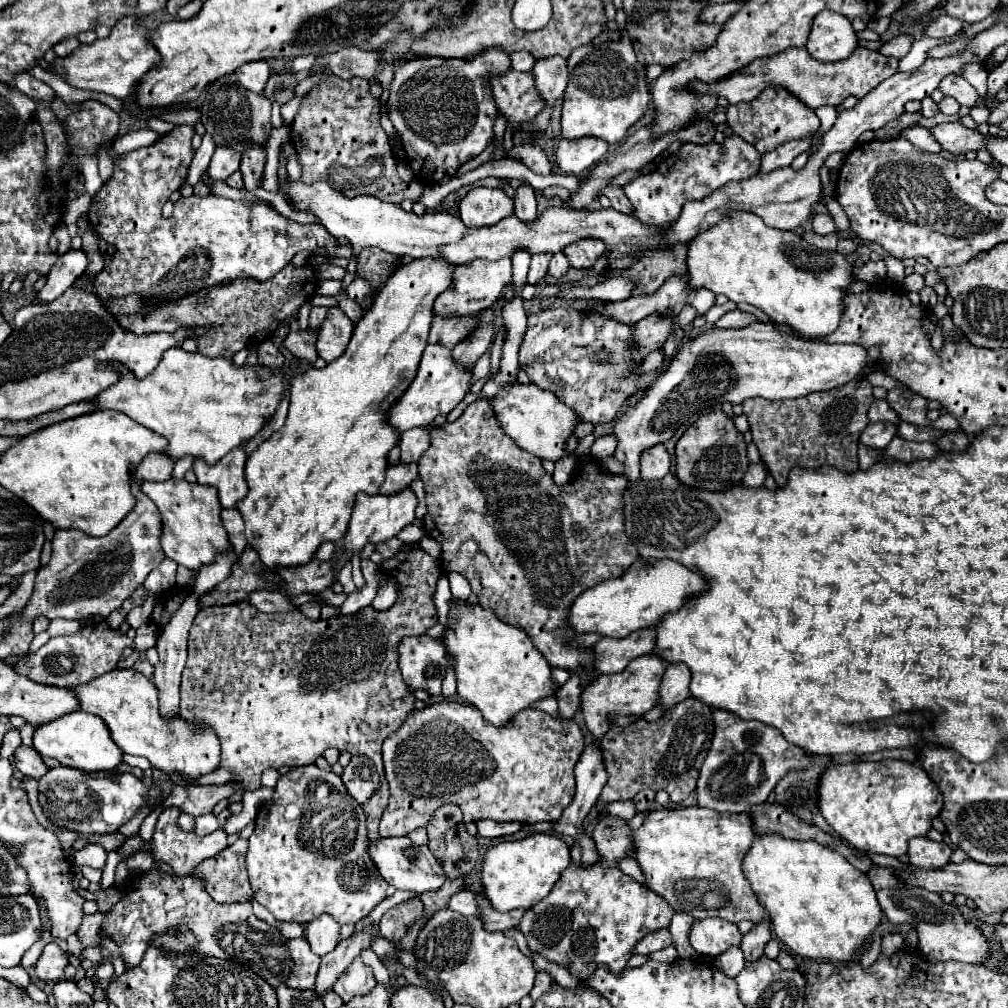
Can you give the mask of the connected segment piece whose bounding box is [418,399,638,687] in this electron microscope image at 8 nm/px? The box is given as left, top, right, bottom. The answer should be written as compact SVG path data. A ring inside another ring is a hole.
M484 399L474 401L472 405L466 407L466 411L454 421L454 427L432 427L430 431L432 435L432 445L430 449L422 455L422 459L418 461L418 469L420 469L420 479L424 481L424 491L426 491L426 505L428 505L428 513L424 517L424 531L426 535L430 535L432 539L436 539L442 547L440 553L440 569L442 573L450 573L456 571L460 575L464 575L472 587L472 593L478 595L478 603L484 609L494 611L494 615L504 621L510 623L514 627L522 627L526 629L526 633L530 635L530 639L534 641L536 649L550 661L552 667L562 667L568 669L572 673L576 673L582 679L582 687L590 685L590 681L594 677L582 677L582 673L578 673L578 665L582 665L582 661L586 661L586 649L590 647L574 647L572 643L576 641L578 633L574 633L574 629L570 629L568 623L568 615L570 615L570 605L576 601L578 595L582 595L586 589L602 583L604 579L610 577L620 577L636 559L638 559L638 549L634 549L634 545L630 545L630 539L626 537L624 531L624 505L622 505L622 493L628 487L628 481L624 475L608 475L600 469L600 465L596 461L580 461L578 463L578 471L572 483L558 487L552 481L552 475L548 475L542 467L542 461L530 453L526 453L524 449L518 449L518 445L514 443L512 437L508 437L504 433L504 429L498 425L498 419L494 417L494 409L490 409L490 405Z

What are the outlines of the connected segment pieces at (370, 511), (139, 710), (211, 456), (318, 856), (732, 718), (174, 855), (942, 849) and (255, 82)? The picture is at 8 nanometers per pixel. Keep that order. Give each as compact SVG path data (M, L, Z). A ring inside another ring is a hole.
M404 489L396 495L366 495L366 493L358 493L356 497L356 513L350 519L348 531L344 535L344 555L348 559L352 559L356 553L360 553L364 549L364 545L370 541L372 545L382 545L386 541L390 541L392 537L398 537L398 533L414 523L414 509L416 509L416 495L412 489Z
M114 669L94 681L74 689L80 699L80 707L86 713L102 717L112 733L114 743L128 755L146 757L152 767L166 775L180 775L186 783L194 783L202 775L208 775L220 767L220 741L208 725L196 727L182 715L174 721L162 721L158 709L158 689L154 683L134 669Z
M172 347L164 353L158 369L154 373L150 373L148 377L144 377L142 381L138 381L130 371L122 369L122 377L116 385L108 387L106 391L102 391L96 401L98 401L98 409L116 409L126 413L128 417L132 417L134 421L138 421L140 425L156 431L158 435L168 439L168 455L180 459L184 455L192 455L192 457L202 457L208 465L218 463L226 453L230 453L236 447L242 447L244 441L252 439L276 413L286 387L288 387L288 379L286 379L286 371L284 367L268 367L270 377L262 379L260 371L264 369L262 363L256 365L248 365L248 367L236 367L232 363L232 359L226 357L206 357L202 353L188 353L182 347Z
M316 765L296 767L282 775L276 783L274 797L266 801L256 817L256 829L248 839L246 869L254 899L264 905L278 921L294 921L306 925L322 913L332 915L340 925L358 923L374 905L386 897L388 883L378 873L374 861L366 853L366 813L348 793L342 779L328 769Z
M714 709L714 725L716 731L712 747L700 769L696 785L696 799L700 807L728 813L744 813L746 809L764 803L786 771L808 765L804 751L788 743L778 729L766 723L746 721L730 711Z
M164 809L158 817L158 823L156 823L156 831L154 831L154 837L152 837L152 857L156 863L166 863L170 865L178 875L188 875L194 871L194 865L202 863L206 857L214 857L218 855L222 849L226 849L226 833L222 829L210 833L210 835L196 835L196 833L186 833L178 827L178 817L182 815L180 809Z
M926 837L910 839L908 861L918 869L942 869L950 863L952 849L946 843L936 843Z
M252 61L252 63L244 63L236 69L236 77L238 81L252 93L262 93L262 89L266 87L270 75L270 67L266 61Z

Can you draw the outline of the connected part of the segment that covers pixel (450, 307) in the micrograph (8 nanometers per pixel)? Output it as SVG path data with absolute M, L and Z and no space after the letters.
M500 259L500 261L470 261L466 265L458 265L452 275L450 287L438 295L434 301L434 315L470 315L478 313L480 309L492 307L492 303L502 295L502 289L510 283L512 279L512 263L510 259Z

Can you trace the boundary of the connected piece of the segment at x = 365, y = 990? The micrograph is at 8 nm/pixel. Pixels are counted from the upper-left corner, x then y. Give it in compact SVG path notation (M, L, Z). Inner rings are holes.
M356 957L352 961L352 965L334 983L334 991L344 1001L350 1001L354 997L368 995L374 987L376 987L376 979L372 975L372 969L368 965L364 965L360 957Z

